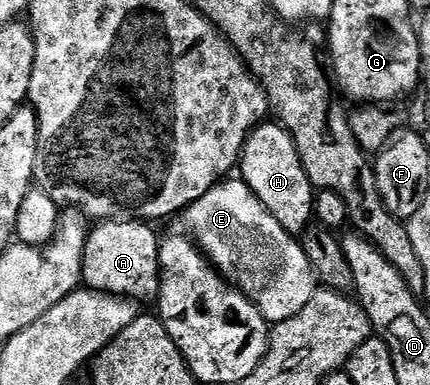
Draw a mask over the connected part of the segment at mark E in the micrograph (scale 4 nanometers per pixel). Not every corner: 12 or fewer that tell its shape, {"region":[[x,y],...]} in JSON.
{"region":[[245,180],[188,205],[185,231],[271,325],[316,281]]}

